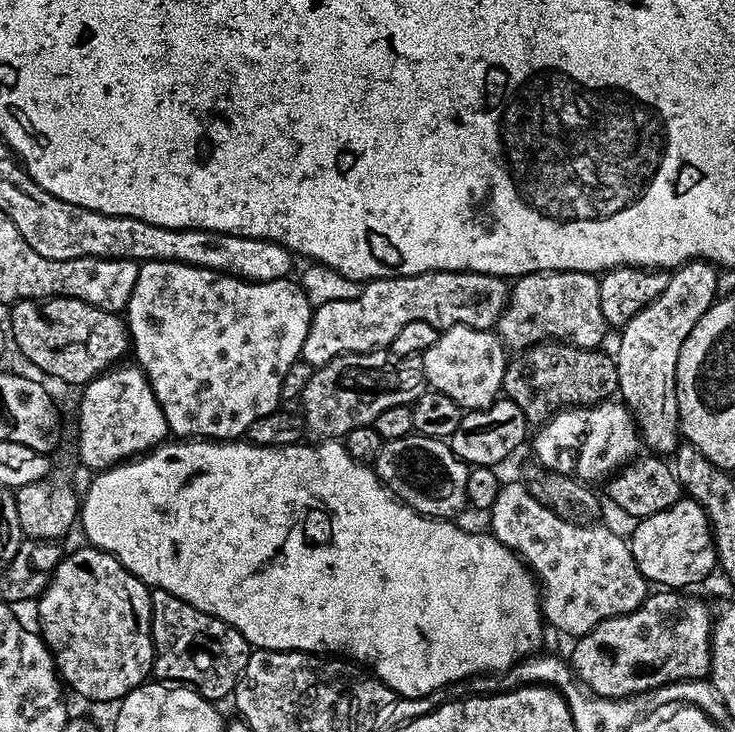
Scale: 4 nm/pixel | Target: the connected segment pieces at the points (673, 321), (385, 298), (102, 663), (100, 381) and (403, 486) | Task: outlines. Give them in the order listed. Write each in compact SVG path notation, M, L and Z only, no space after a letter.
M689 262L680 265L668 276L668 285L666 290L662 290L662 294L650 304L646 304L644 309L634 316L629 324L623 325L620 336L620 353L615 353L614 359L616 369L618 370L618 386L620 387L618 396L622 403L628 407L628 411L632 414L632 421L636 423L636 431L640 433L640 439L643 447L652 454L672 454L680 447L682 437L680 434L680 415L678 414L678 398L676 397L676 371L678 370L678 354L682 350L682 342L686 342L686 338L690 334L690 330L694 330L694 326L698 322L698 318L702 318L702 314L706 314L706 310L710 310L710 306L716 303L718 293L716 293L716 272L717 269L707 262Z
M427 272L421 276L393 276L391 280L370 280L363 285L361 296L350 301L334 301L328 302L326 305L317 307L312 314L312 321L308 327L306 334L306 342L300 351L303 363L312 365L313 369L321 368L323 364L329 364L334 357L351 354L353 352L375 352L381 346L391 345L394 338L398 338L398 330L402 330L402 326L410 326L410 322L428 322L430 326L434 326L437 330L445 328L453 328L459 324L465 324L467 328L483 328L491 329L496 321L500 319L500 315L504 313L504 306L508 302L510 295L510 284L503 276L487 276L486 274L478 274L477 272Z
M83 547L78 549L77 552L70 553L69 556L67 553L61 559L60 564L54 570L52 581L40 593L38 603L35 605L35 607L37 606L36 612L40 615L38 632L44 643L47 644L48 649L52 651L52 659L56 662L60 679L69 689L72 687L78 695L85 696L88 700L113 700L113 702L119 702L123 700L126 694L134 691L139 684L145 683L154 672L156 647L152 645L152 592L148 585L144 584L134 574L130 574L130 570L126 570L122 566L122 562L118 562L118 558L114 558L102 548Z
M113 366L107 372L102 373L101 376L96 376L94 379L88 381L83 385L80 396L80 437L76 440L76 448L80 451L80 460L88 468L93 468L93 473L99 474L105 469L112 468L116 464L123 464L129 460L135 460L136 457L144 455L145 452L151 452L162 443L169 439L170 433L168 431L168 423L166 422L166 414L162 414L162 406L158 406L158 398L154 398L154 390L150 386L148 376L138 366L131 366L132 368L124 368L125 366Z
M415 434L397 440L385 440L374 465L376 475L396 499L421 516L433 518L455 517L455 512L465 507L468 469L469 465L452 453L448 440L435 440Z

